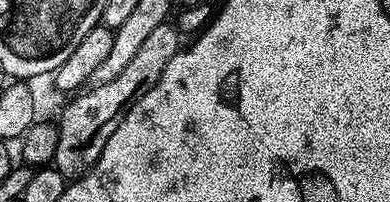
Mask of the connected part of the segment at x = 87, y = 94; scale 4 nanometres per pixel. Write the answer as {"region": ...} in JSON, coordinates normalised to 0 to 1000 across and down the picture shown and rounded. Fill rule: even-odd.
{"region":[[[421,114],[379,173],[369,233],[349,252],[349,272],[331,297],[318,351],[292,391],[256,401],[213,436],[197,470],[182,475],[179,500],[159,540],[159,584],[146,584],[149,703],[144,767],[133,817],[149,837],[154,866],[172,886],[213,876],[246,787],[256,787],[256,748],[267,748],[267,708],[297,649],[313,574],[333,545],[346,500],[359,495],[395,416],[421,371],[421,332],[441,312],[462,238],[462,168],[444,119]]]}

